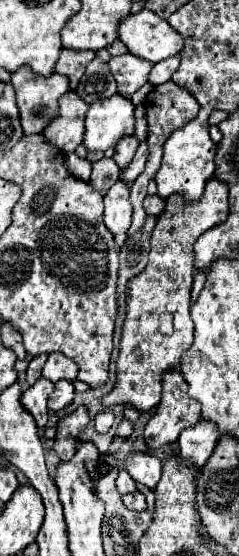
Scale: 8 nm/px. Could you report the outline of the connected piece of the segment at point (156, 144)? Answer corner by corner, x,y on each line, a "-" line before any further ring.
172,81
164,83
164,85
158,85
154,87
154,91
148,95
146,99
146,113
148,113
148,145
150,145
150,157
148,157
148,163
146,163
146,169
144,173
140,173
140,177
132,183
130,187
130,201
132,201
132,207
134,207
134,215
132,215
132,225
128,229
128,235
136,233
138,229
144,227
146,223
146,211
142,207
142,201
146,197
146,187
148,187
148,181
154,179
158,167
160,167
160,161
162,161
162,145
166,143
166,139
180,127
184,127
188,121
192,121
192,117
196,117
200,111
200,105
198,101
182,87
174,85

